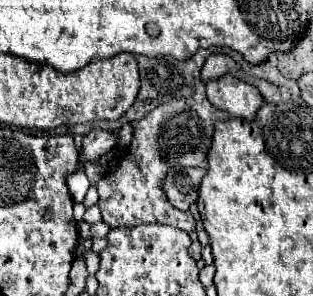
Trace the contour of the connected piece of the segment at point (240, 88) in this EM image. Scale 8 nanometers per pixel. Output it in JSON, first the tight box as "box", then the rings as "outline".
{"box":[207,75,263,119],"outline":[[[223,75],[221,79],[209,81],[207,99],[215,107],[229,111],[233,117],[243,117],[243,119],[253,119],[259,105],[263,103],[261,93],[253,85],[233,75]]]}

